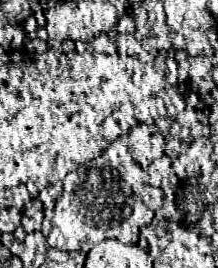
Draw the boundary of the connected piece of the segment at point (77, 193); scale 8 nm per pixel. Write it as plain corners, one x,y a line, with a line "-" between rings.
118,138
94,162
84,162
64,178
64,192
54,206
52,232
46,238
50,248
64,252
88,252
96,242
116,238
122,244
136,244
140,228
146,226
154,212
142,204
140,186
142,168
134,162
126,138

